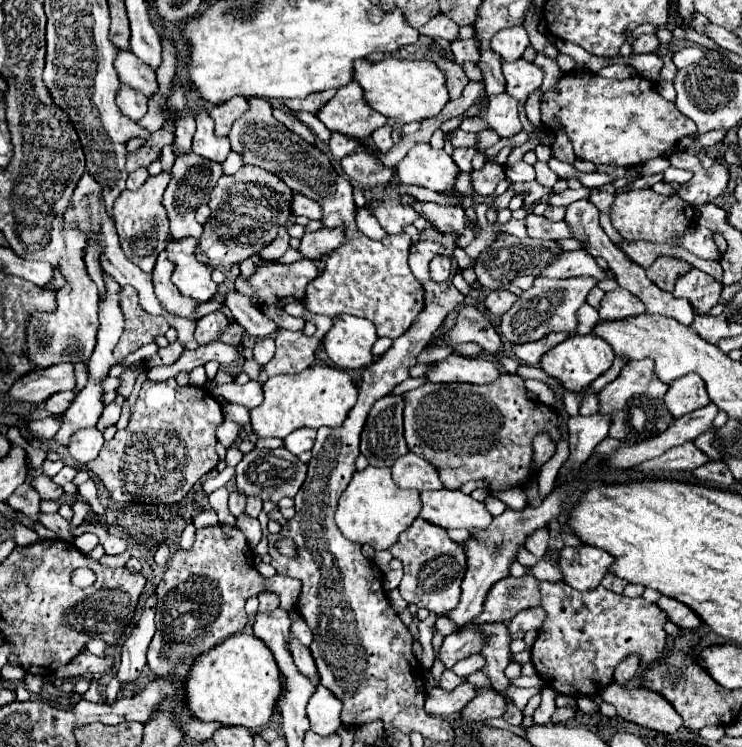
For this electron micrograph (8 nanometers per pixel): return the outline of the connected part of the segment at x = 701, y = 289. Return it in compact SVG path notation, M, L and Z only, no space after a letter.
M690 269L686 275L678 279L676 289L672 293L676 297L690 299L692 307L698 313L708 313L720 301L722 283L700 269Z

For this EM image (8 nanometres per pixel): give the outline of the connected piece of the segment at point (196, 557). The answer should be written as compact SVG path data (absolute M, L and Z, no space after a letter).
M216 523L198 529L192 549L178 549L172 553L170 561L166 563L164 577L156 587L158 631L148 647L148 667L156 675L166 675L166 671L170 671L170 667L174 667L178 661L178 655L186 655L186 663L182 663L182 679L178 681L178 699L174 699L174 709L178 711L180 719L192 721L186 707L182 707L182 683L186 681L184 675L190 671L190 663L194 663L200 653L212 649L226 637L232 637L246 627L244 603L250 597L268 591L278 595L280 609L292 611L296 607L300 587L302 585L298 579L292 577L262 577L254 569L254 555L244 533L234 525Z

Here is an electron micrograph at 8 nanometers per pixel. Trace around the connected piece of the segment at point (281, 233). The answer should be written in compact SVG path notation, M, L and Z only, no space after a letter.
M278 227L278 237L258 253L258 255L260 255L260 259L274 261L274 259L282 257L282 255L284 255L284 251L288 249L288 239L290 239L290 235L286 233L286 227Z

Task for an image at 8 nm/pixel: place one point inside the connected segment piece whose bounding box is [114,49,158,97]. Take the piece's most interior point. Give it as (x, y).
(130, 69)

